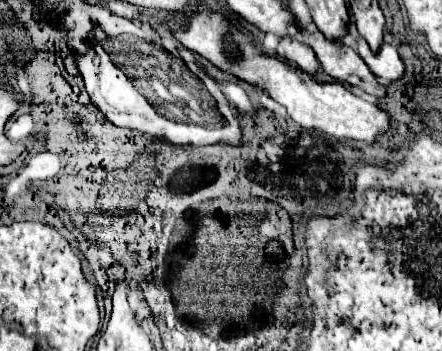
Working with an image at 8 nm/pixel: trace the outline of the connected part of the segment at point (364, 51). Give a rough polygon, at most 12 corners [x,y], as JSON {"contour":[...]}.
{"contour":[[364,38],[358,54],[370,72],[398,80],[404,64],[394,46],[382,44],[372,52]]}

